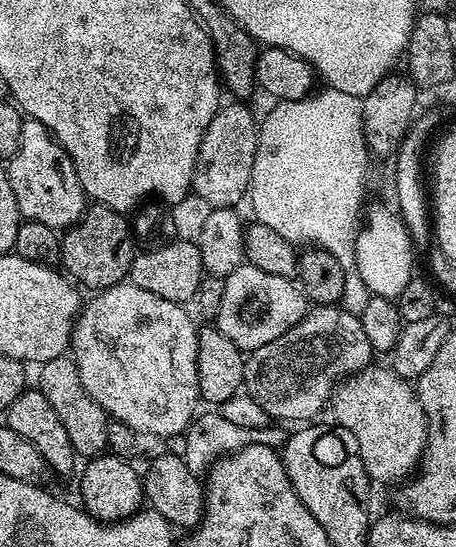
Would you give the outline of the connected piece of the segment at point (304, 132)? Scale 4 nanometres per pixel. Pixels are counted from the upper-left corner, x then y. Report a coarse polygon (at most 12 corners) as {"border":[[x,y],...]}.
{"border":[[322,87],[258,127],[257,224],[355,272],[362,102]]}

